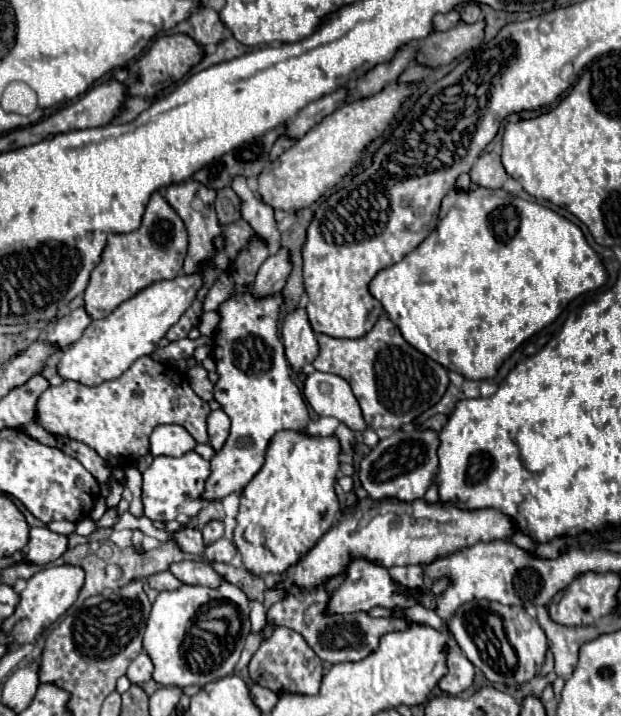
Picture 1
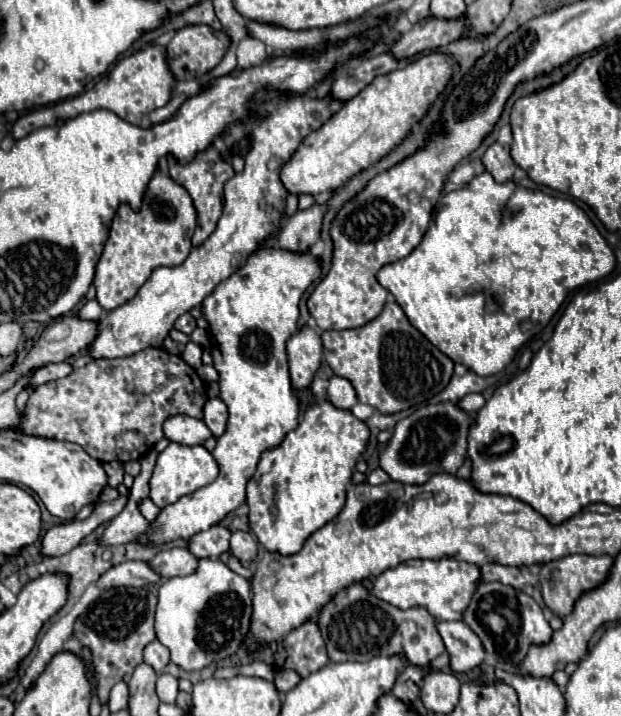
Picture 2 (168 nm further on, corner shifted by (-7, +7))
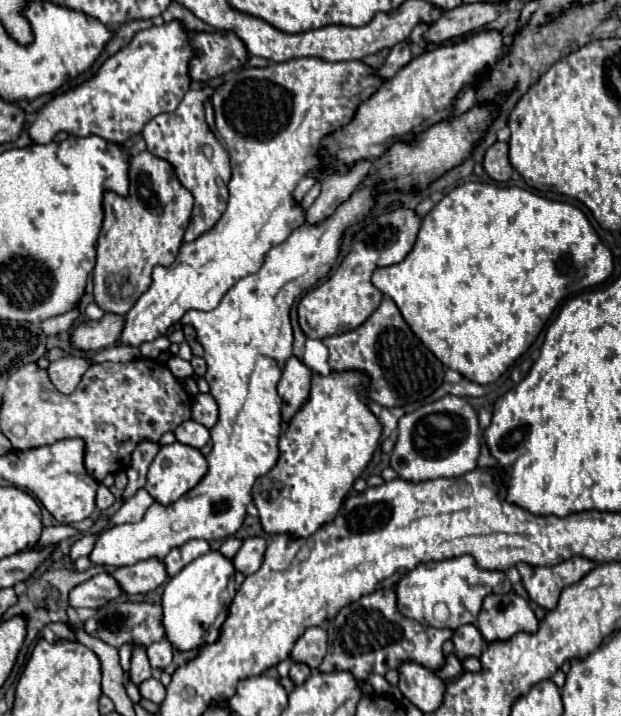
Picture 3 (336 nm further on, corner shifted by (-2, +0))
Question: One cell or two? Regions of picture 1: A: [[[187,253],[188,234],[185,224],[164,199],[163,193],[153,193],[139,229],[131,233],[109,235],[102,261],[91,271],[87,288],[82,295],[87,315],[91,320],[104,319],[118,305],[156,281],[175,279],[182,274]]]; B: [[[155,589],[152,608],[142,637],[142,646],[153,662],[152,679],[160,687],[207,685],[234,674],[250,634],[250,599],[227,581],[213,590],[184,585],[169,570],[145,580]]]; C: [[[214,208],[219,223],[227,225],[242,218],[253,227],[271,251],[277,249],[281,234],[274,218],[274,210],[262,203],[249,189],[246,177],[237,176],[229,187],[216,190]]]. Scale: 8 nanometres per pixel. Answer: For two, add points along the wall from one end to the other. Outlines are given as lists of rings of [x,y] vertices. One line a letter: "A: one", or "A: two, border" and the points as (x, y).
A: one
B: two, border (183, 585), (175, 590), (161, 590), (155, 593)
C: two, border (230, 185), (230, 188), (239, 199), (241, 217)

